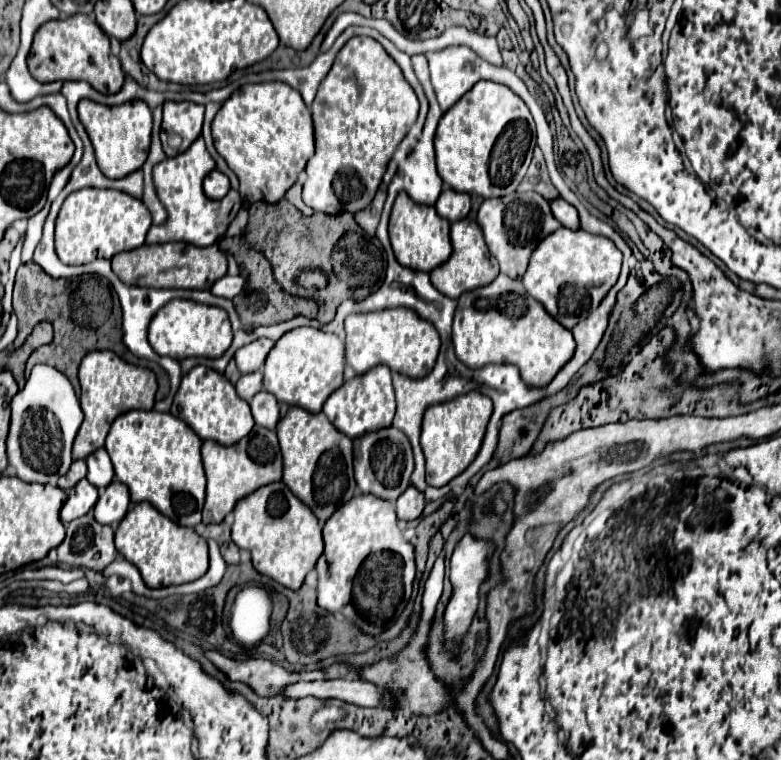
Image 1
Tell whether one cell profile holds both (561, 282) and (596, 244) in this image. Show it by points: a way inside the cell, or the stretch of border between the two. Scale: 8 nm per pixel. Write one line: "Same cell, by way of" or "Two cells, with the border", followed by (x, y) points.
Same cell, by way of (582, 260)

